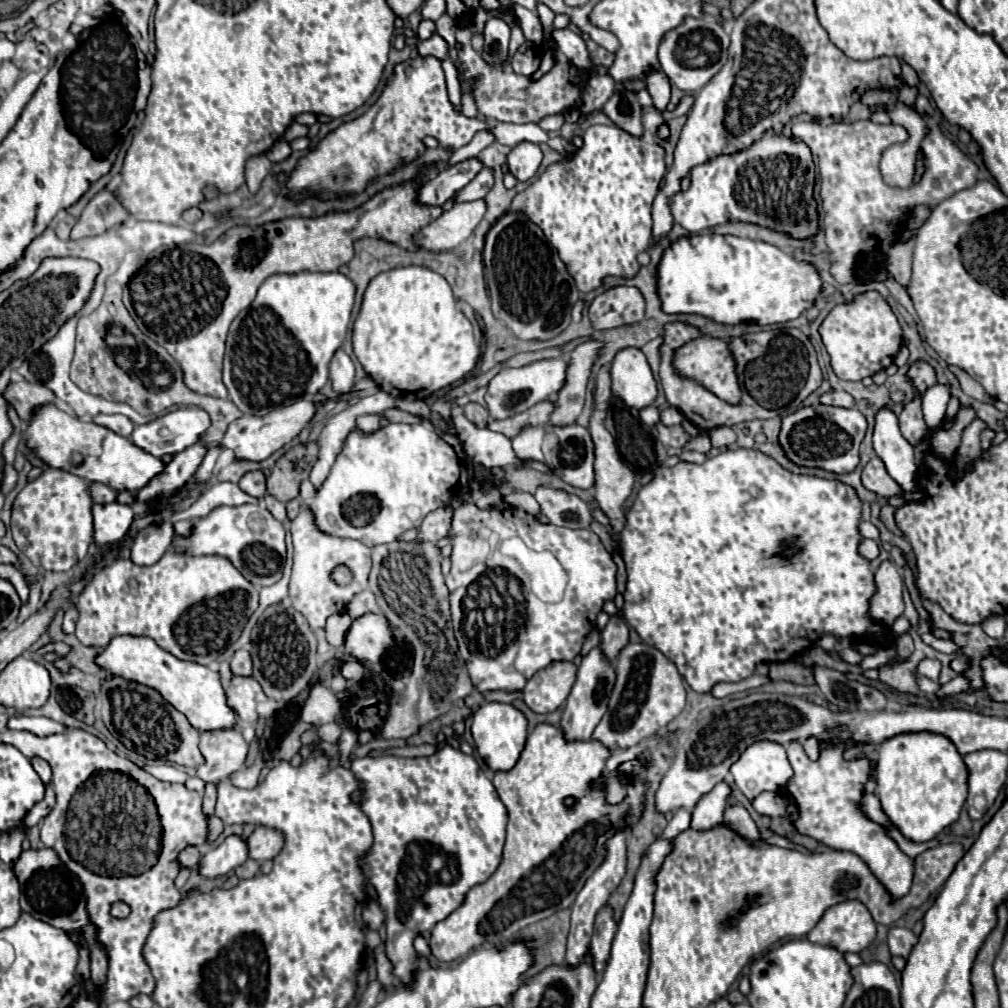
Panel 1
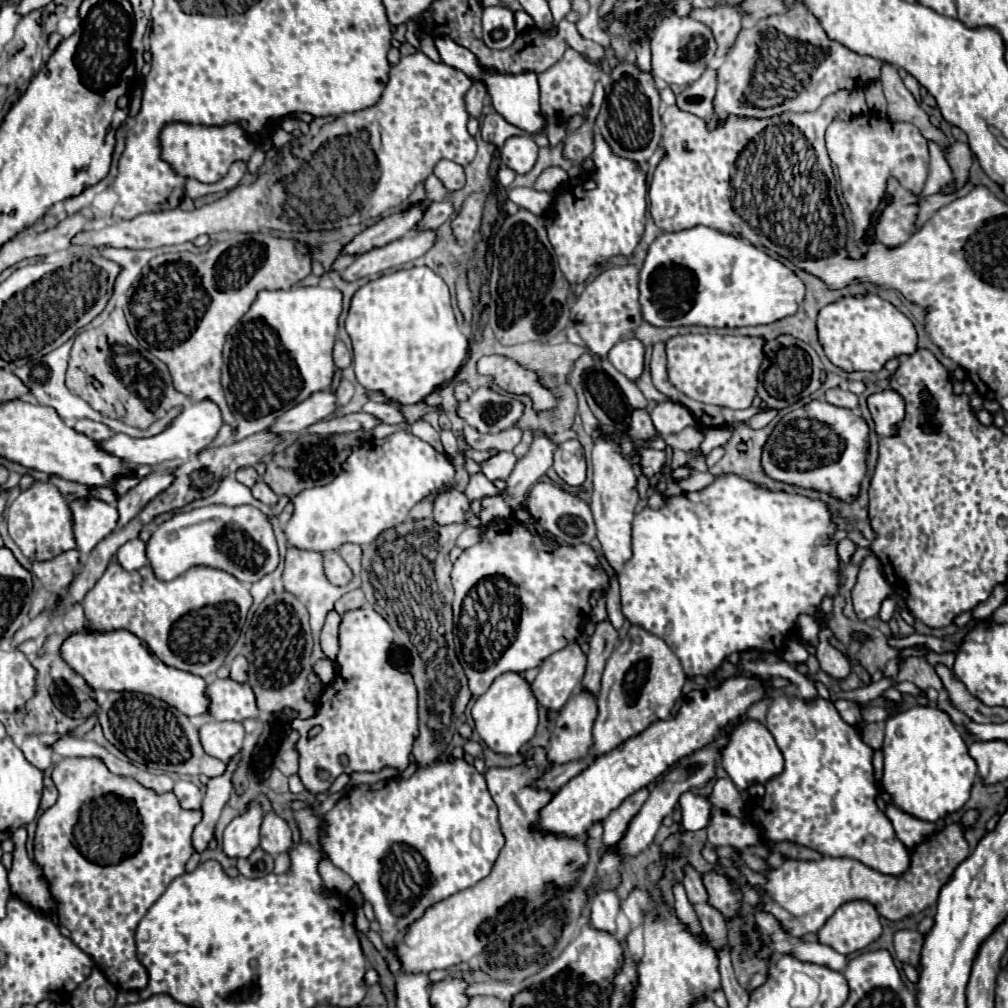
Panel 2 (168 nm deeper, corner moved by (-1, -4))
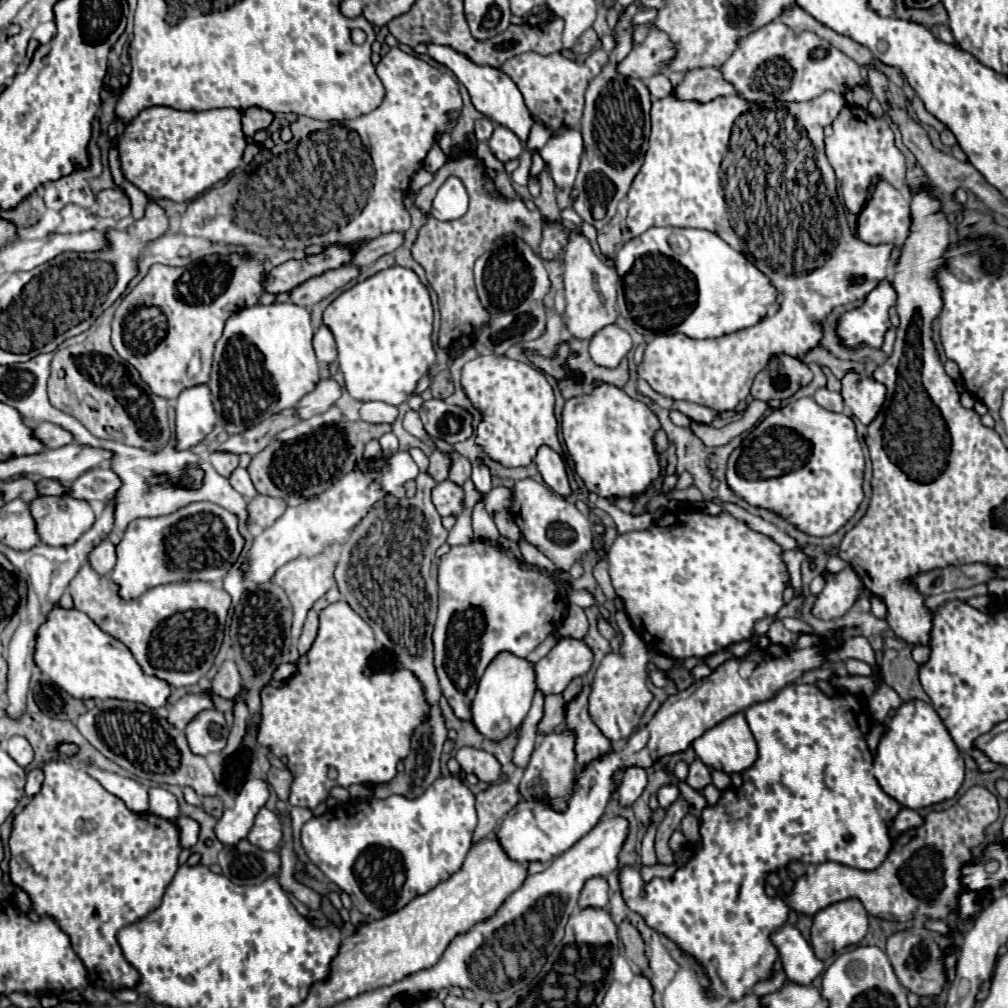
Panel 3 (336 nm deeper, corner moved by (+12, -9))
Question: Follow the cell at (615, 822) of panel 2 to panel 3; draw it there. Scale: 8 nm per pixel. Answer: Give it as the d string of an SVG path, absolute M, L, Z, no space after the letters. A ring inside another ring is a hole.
M626 769L622 777L622 785L618 789L620 807L632 807L632 803L642 795L646 787L646 771L644 769Z

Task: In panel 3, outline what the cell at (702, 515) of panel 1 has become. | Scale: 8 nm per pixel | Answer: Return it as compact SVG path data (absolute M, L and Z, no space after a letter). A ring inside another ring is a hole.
M680 511L664 513L648 529L618 535L608 551L608 571L632 627L652 651L672 659L708 657L734 643L752 639L754 623L764 617L776 617L782 609L782 595L790 585L782 553L784 549L772 537L754 531L728 511L718 515Z

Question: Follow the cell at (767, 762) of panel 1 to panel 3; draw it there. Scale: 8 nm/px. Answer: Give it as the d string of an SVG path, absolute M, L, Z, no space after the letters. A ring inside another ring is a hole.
M736 713L734 717L728 717L726 721L718 723L716 727L708 729L702 737L698 737L694 743L692 743L696 755L700 757L700 761L710 767L710 769L718 769L718 771L724 771L728 775L732 773L744 773L746 769L750 769L756 759L758 759L758 745L756 745L756 739L744 719L744 713Z

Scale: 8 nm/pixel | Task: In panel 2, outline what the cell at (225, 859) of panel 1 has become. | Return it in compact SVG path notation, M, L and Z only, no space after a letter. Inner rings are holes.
M257 800L247 804L247 810L233 818L223 832L223 850L227 856L247 858L259 846L259 828L263 822L263 808Z

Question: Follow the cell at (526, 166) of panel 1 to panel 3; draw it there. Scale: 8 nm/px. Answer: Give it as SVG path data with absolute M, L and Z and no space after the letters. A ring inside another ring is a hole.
M496 125L490 141L488 141L490 151L494 153L494 157L502 163L508 163L512 159L518 159L522 153L522 141L506 127Z

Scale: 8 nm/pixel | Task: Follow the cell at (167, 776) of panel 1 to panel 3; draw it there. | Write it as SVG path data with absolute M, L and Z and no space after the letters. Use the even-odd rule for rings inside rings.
M90 761L86 763L86 771L96 781L100 781L100 785L106 791L120 797L130 811L134 811L134 813L146 813L148 811L148 789L144 785L140 785L136 779L124 777L124 775L118 775L118 773L110 773L106 769L96 767Z

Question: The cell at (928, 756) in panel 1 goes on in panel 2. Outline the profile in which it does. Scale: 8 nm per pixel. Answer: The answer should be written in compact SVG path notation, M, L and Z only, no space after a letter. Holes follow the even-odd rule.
M917 704L905 712L889 716L885 720L883 756L883 786L901 810L921 820L937 822L969 800L977 764L969 756L967 744L947 712Z

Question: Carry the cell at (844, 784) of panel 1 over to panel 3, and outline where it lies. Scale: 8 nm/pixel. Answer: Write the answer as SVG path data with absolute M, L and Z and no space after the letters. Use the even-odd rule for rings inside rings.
M804 683L786 685L772 699L750 705L746 709L746 721L750 725L750 731L754 733L756 743L758 743L758 761L750 769L746 769L746 773L742 773L744 783L742 783L740 789L722 791L720 801L714 807L706 807L702 811L702 825L700 825L702 851L696 851L694 857L686 863L686 867L678 869L668 881L666 879L652 879L648 885L644 885L640 873L634 867L620 869L620 889L622 889L622 897L624 897L626 905L632 911L640 913L644 917L644 921L652 929L656 929L660 935L666 935L668 939L672 939L684 953L690 953L692 957L696 957L706 967L706 973L710 977L710 989L714 989L716 995L722 995L722 997L728 997L728 999L740 999L744 993L748 993L748 989L754 987L754 983L768 979L770 973L772 973L772 965L774 965L778 955L776 955L776 949L770 945L770 933L774 929L778 929L778 925L787 921L790 908L782 899L769 897L764 893L764 881L766 881L768 871L776 871L776 869L784 867L788 861L804 861L804 863L834 861L834 863L842 863L842 865L848 865L848 867L854 867L854 869L874 871L888 857L890 847L892 847L892 841L888 837L888 821L896 817L896 813L900 811L902 805L898 805L898 801L888 797L880 789L878 781L872 775L872 753L868 751L868 745L866 745L866 735L870 731L870 719L872 717L870 717L868 703L866 703L864 697L852 695L852 693L838 693L834 697L826 697L816 685L804 685Z

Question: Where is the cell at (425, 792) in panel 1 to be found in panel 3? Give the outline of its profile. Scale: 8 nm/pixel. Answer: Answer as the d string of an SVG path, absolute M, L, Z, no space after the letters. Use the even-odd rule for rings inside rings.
M440 775L420 797L408 799L390 795L386 799L370 797L366 801L350 799L334 805L320 817L312 817L302 827L302 847L306 857L342 891L346 891L354 907L370 921L382 919L406 907L414 895L432 891L438 883L448 881L462 869L462 863L472 847L474 829L478 823L476 799L472 791L456 775Z

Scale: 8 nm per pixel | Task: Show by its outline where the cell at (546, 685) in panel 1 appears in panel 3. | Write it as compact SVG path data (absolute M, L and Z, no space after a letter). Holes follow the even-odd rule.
M560 639L556 647L534 665L536 689L544 695L562 693L574 677L588 673L592 651L584 641Z

